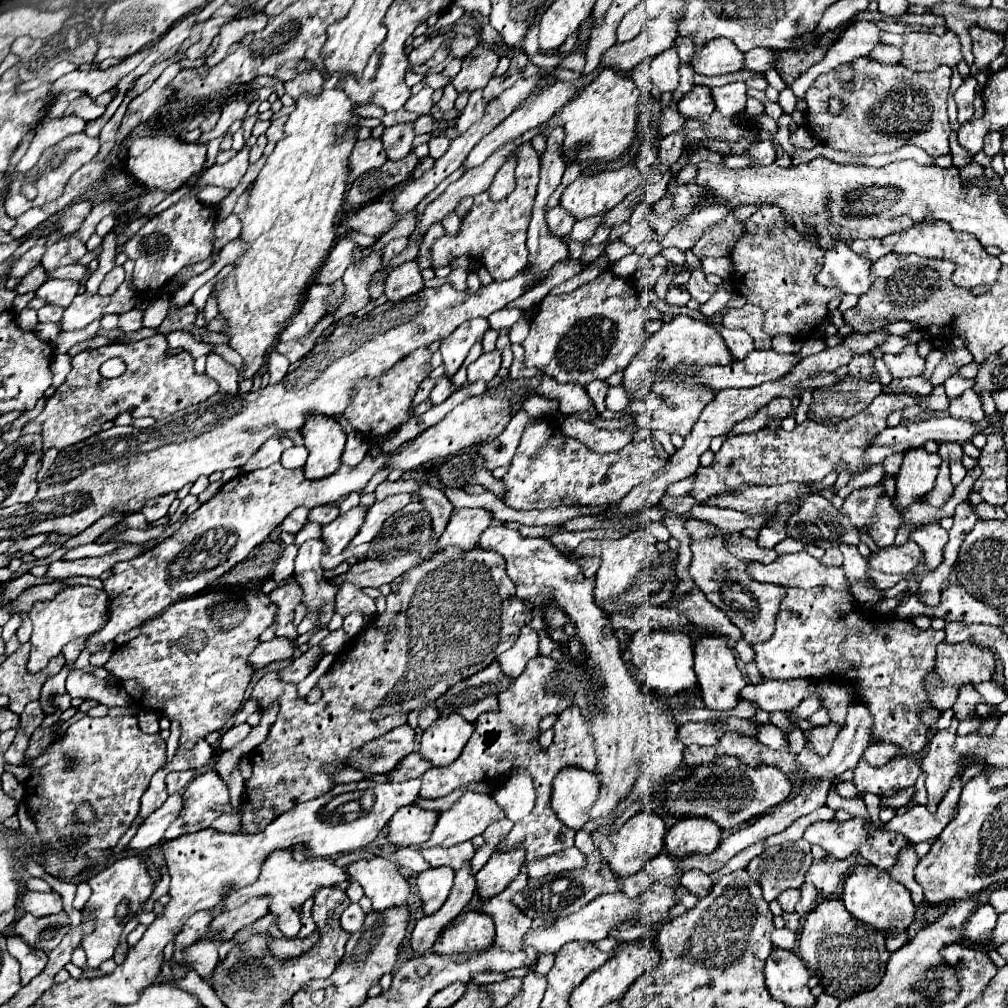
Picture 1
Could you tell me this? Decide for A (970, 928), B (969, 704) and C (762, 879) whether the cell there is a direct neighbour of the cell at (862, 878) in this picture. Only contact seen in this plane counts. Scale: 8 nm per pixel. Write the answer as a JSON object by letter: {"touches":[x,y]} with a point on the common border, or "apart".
{"A":"apart","B":"apart","C":"apart"}

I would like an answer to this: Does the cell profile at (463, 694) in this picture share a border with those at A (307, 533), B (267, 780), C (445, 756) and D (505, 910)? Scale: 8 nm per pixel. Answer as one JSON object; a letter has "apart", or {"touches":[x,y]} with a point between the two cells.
{"A":"apart","B":{"touches":[464,680]},"C":{"touches":[458,714]},"D":"apart"}

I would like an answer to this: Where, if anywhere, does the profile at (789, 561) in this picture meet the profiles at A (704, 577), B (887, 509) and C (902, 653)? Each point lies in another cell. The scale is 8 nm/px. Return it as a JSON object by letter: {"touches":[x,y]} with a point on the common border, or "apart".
{"A":{"touches":[759,581]},"B":"apart","C":{"touches":[816,586]}}

